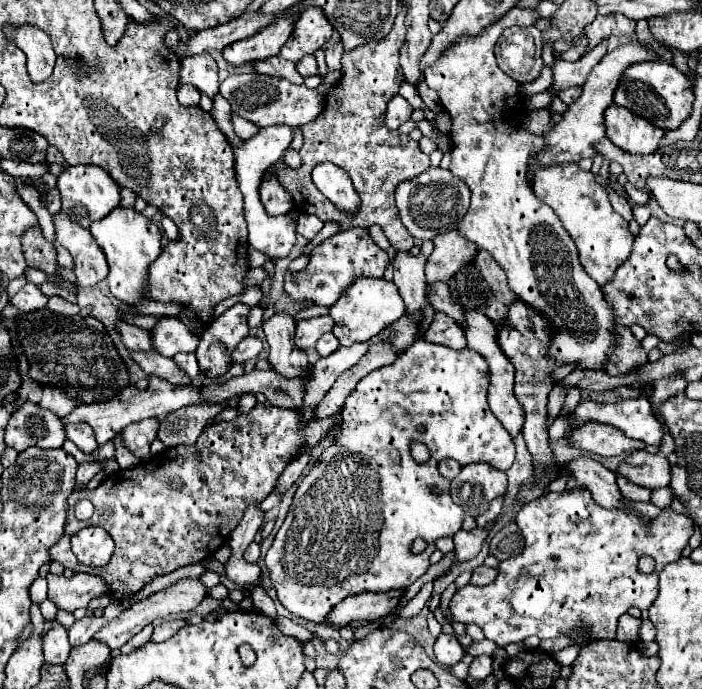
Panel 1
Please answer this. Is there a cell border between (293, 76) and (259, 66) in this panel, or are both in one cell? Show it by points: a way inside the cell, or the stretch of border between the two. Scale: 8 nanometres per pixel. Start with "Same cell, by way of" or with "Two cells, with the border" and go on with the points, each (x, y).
Same cell, by way of (276, 72)

